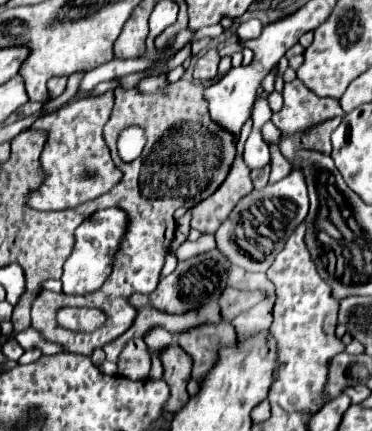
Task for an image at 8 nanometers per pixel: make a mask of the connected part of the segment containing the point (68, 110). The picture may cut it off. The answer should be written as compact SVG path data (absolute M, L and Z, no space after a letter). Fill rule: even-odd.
M104 92L96 98L78 100L62 106L60 110L38 118L32 128L46 130L48 140L42 152L42 170L48 174L44 184L30 194L28 204L36 210L66 210L66 206L78 206L80 202L94 200L108 192L122 178L122 172L114 166L110 152L104 146L102 128L110 118L112 92Z

